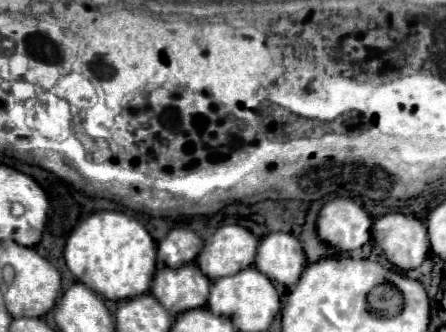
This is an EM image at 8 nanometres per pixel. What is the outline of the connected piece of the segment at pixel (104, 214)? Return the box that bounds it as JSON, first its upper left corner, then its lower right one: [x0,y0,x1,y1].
[64,211,156,300]

